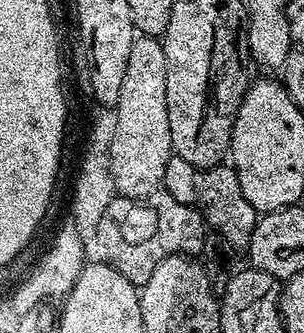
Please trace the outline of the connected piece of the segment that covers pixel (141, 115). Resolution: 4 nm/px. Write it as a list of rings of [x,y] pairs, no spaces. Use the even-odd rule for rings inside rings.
[[[134,37],[115,109],[118,119],[110,146],[110,166],[116,193],[123,198],[146,198],[148,194],[158,193],[165,181],[167,164],[174,157],[171,124],[167,124],[167,56],[161,47],[161,38]]]

